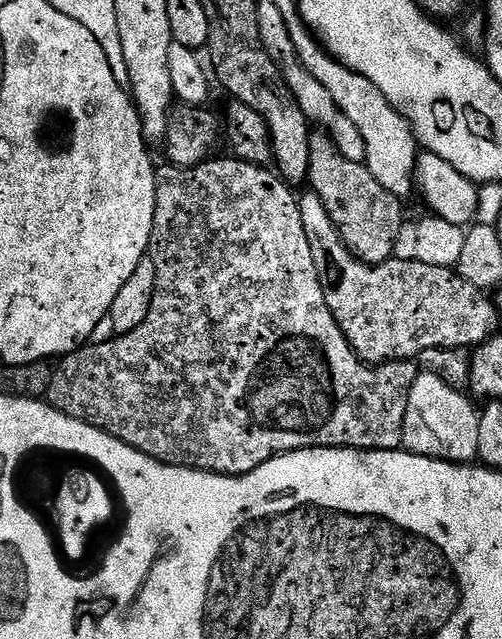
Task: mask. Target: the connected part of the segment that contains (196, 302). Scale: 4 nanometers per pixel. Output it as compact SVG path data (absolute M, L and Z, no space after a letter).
M214 157L195 167L165 165L166 167L157 168L156 217L152 240L152 258L156 265L154 305L144 325L132 333L111 338L111 343L91 342L65 356L54 367L54 377L48 392L50 406L76 421L98 427L156 461L173 467L211 471L217 475L247 475L277 455L307 451L310 447L353 447L356 451L399 450L402 447L408 397L420 374L419 368L410 361L371 365L359 359L332 309L328 309L316 261L312 261L312 245L308 245L308 233L304 233L304 221L298 208L299 196L293 195L290 192L293 191L291 184L269 166L257 167L237 157L229 158Z

